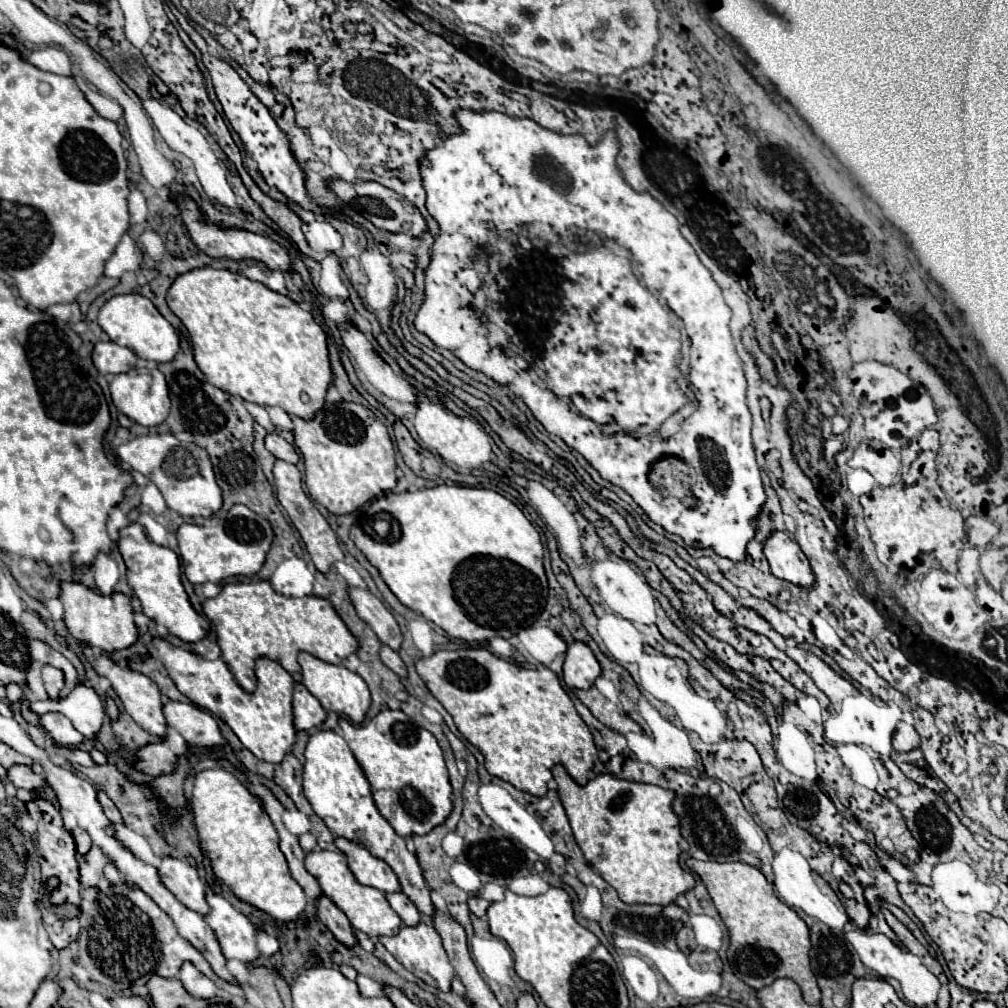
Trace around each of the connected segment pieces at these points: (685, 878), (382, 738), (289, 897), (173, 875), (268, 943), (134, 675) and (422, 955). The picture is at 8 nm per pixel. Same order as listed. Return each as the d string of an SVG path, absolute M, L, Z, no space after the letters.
M554 765L552 775L558 783L560 801L570 819L578 847L582 849L592 869L600 873L600 877L618 891L618 897L624 903L670 905L678 895L694 887L696 881L692 873L680 867L680 853L688 851L690 845L680 833L680 817L672 809L672 801L676 797L674 791L658 787L658 785L626 781L608 773L596 775L586 785L578 785L562 765Z
M384 709L374 719L370 719L368 725L356 725L356 727L348 719L340 717L340 729L342 729L342 735L344 735L346 743L350 745L356 761L362 765L366 779L370 781L374 803L376 803L378 811L394 827L394 831L400 837L426 835L434 827L438 827L446 821L446 817L452 811L452 799L450 799L452 785L448 779L448 769L444 765L442 749L438 747L438 741L430 731L416 725L402 711L392 711L392 709Z
M204 769L194 775L194 791L192 791L190 807L192 807L196 831L202 841L202 849L206 851L216 877L220 877L234 891L238 899L266 911L272 919L286 923L294 921L304 911L308 897L304 889L300 889L300 885L296 883L296 879L288 869L288 863L284 861L284 853L278 847L278 833L268 813L264 813L260 799L252 797L252 793L232 773L224 769Z
M166 857L158 865L162 883L172 891L172 895L192 911L208 915L210 907L204 897L204 883L200 881L196 869L180 859Z
M260 929L258 931L258 949L260 949L262 955L270 957L270 955L274 955L278 951L278 939L270 937L264 929Z
M80 641L80 647L82 647L82 653L86 655L88 663L94 667L94 671L96 671L98 675L106 677L106 679L112 683L112 689L118 693L118 697L120 697L124 709L132 715L132 719L134 719L140 727L144 727L146 731L150 731L152 735L164 737L164 735L166 735L166 719L164 719L164 713L162 713L162 697L160 697L160 691L158 691L156 683L154 683L152 679L148 679L146 675L142 675L142 673L130 669L130 667L122 667L120 663L112 661L108 655L98 655L98 657L96 657L96 655L94 655L94 649L92 649L88 643L84 643L84 641Z
M420 921L414 927L402 925L402 929L398 931L398 935L392 937L380 937L378 939L408 971L412 971L416 977L420 977L422 981L426 981L432 987L438 987L442 991L450 989L450 981L454 977L454 969L448 961L448 955L444 951L444 945L440 941L438 931L428 923L428 921Z

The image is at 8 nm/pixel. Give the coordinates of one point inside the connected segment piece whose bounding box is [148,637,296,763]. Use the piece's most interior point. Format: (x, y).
(262, 720)

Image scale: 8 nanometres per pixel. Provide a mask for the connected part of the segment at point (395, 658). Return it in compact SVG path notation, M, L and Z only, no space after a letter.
M382 647L380 649L380 657L382 657L382 661L384 661L384 665L386 667L390 667L398 677L408 677L408 671L406 671L406 665L404 665L404 661L400 659L400 655L396 653L396 651L392 651L390 647Z

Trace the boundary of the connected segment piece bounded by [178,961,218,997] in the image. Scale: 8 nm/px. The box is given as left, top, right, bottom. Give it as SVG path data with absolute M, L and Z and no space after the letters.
M184 961L178 979L184 983L184 989L188 989L188 993L192 993L194 997L214 997L218 993L216 983L200 973L190 961Z

